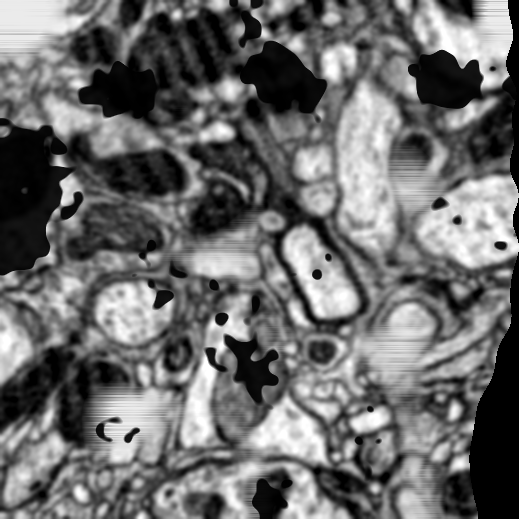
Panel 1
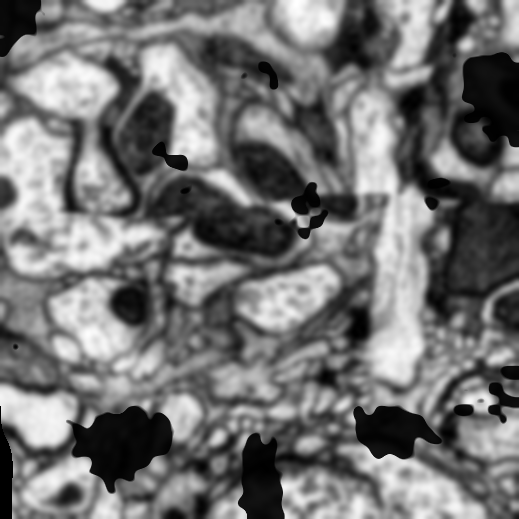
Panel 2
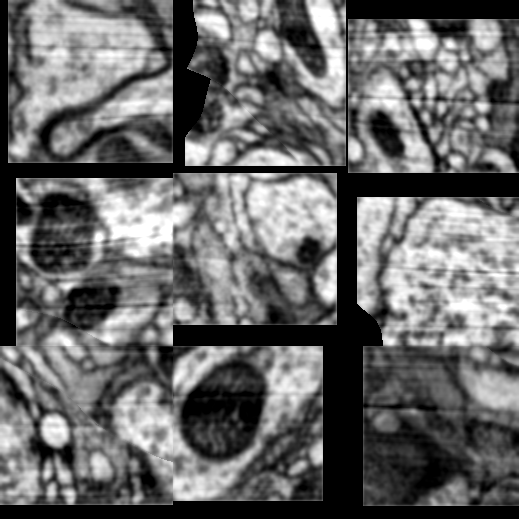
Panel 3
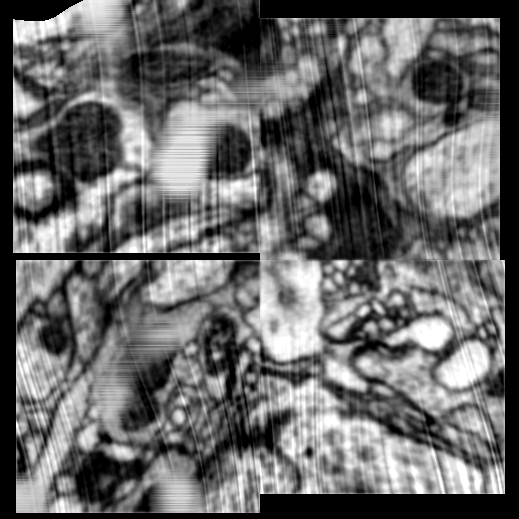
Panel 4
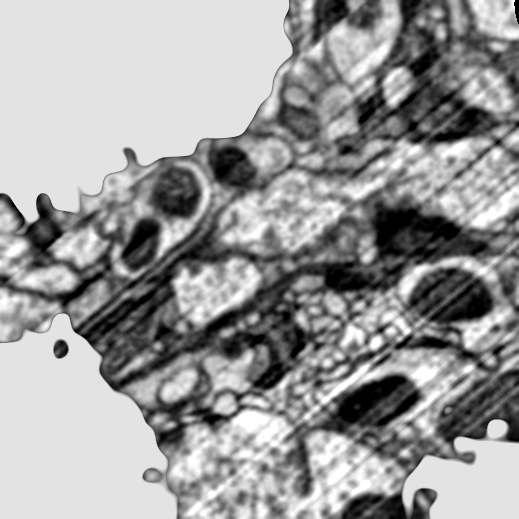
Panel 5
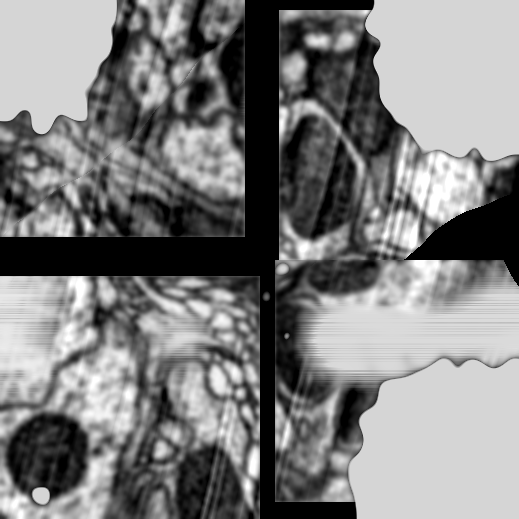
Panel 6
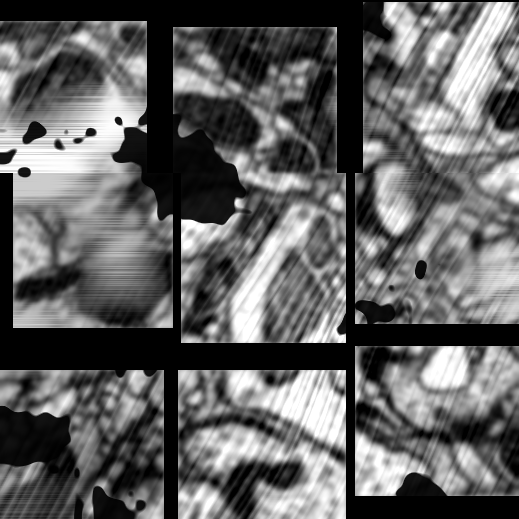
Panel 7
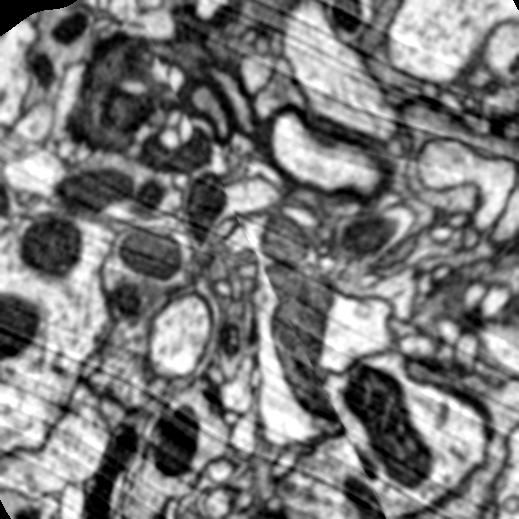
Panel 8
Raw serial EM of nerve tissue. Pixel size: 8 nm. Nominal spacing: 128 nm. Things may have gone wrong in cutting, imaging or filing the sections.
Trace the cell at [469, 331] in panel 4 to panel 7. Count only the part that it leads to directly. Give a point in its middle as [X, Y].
[471, 406]

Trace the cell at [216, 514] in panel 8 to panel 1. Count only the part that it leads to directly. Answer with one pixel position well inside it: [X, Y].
[105, 477]

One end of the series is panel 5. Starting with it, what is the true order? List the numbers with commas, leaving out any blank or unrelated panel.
5, 3, 6, 2, 4, 7, 1, 8

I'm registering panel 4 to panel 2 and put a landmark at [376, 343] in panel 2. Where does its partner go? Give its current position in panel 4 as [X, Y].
[264, 282]

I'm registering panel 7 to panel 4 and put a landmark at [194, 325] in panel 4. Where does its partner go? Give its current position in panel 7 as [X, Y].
[188, 284]

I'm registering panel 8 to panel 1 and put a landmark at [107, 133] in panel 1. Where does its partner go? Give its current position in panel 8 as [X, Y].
[103, 179]

